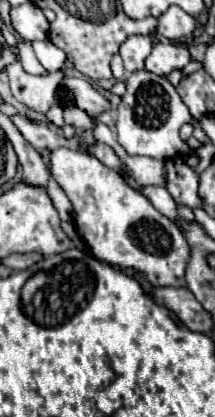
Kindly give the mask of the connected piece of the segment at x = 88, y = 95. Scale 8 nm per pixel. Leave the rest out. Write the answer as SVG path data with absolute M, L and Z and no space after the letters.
M66 76L60 82L60 86L74 90L76 106L80 110L88 112L90 116L100 116L102 112L106 112L110 108L110 100L104 96L104 92L94 88L88 80L82 80L82 78L76 78L76 76Z

